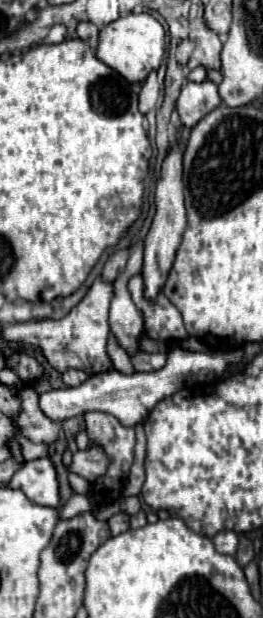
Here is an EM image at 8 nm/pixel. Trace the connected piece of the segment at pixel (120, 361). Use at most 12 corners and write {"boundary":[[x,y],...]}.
{"boundary":[[113,340],[109,352],[115,370],[135,374],[131,358]]}

